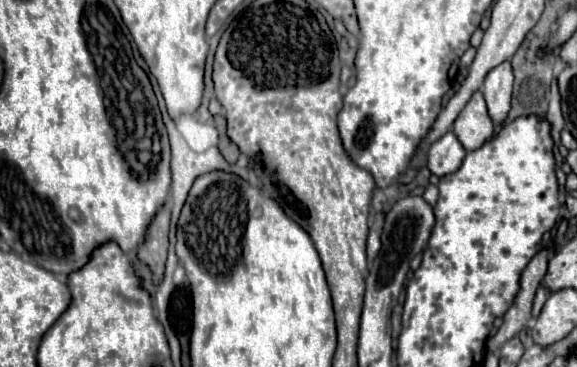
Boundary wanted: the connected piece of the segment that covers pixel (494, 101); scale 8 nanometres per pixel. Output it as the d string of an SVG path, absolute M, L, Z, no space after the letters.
M504 61L498 67L490 69L484 85L482 85L482 93L486 97L488 103L488 111L490 117L494 119L496 125L500 125L502 121L506 121L508 111L510 111L510 95L512 95L512 63Z

